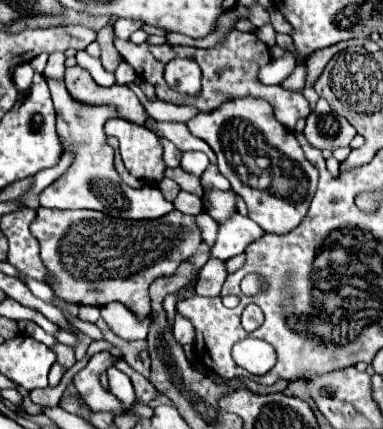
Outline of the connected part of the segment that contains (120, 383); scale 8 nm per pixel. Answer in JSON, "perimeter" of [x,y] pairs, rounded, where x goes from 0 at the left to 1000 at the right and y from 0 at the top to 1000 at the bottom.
{"perimeter":[[[300,855],[279,860],[279,879],[285,879],[285,916],[295,916],[321,939],[321,953],[337,953],[358,935],[337,879]]]}

